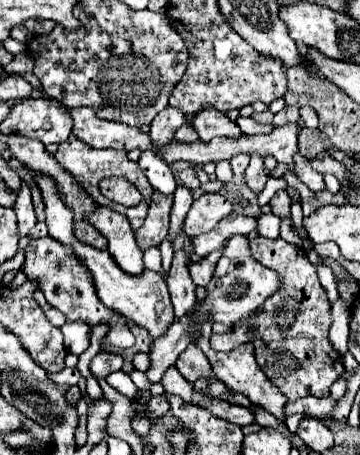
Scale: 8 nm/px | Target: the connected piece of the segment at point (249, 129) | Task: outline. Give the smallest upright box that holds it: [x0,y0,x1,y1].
[236,116,275,135]

